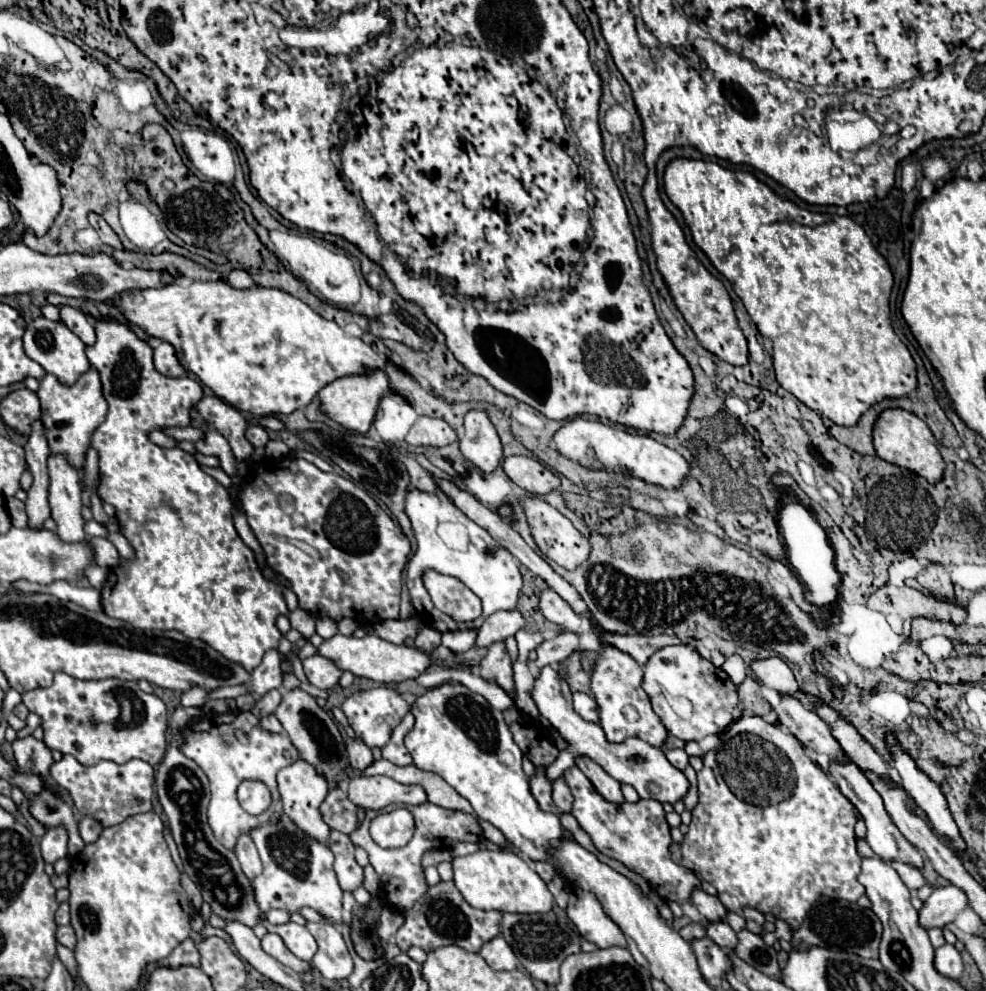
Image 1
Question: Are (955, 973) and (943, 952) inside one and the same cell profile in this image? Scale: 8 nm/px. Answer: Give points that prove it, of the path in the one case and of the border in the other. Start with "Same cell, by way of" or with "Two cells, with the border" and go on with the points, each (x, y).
Same cell, by way of (950, 972)

